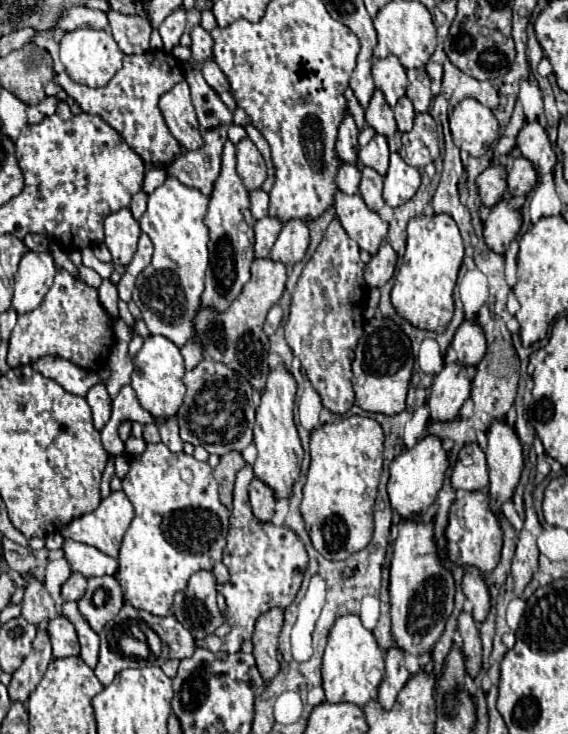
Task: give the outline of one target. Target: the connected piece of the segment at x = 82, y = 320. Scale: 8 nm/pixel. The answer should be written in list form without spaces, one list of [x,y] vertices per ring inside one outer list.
[[[59,269],[55,283],[43,303],[25,315],[17,315],[17,325],[11,331],[7,363],[19,367],[43,355],[59,355],[87,371],[101,371],[107,365],[113,345],[113,319],[99,303],[97,289],[77,281],[65,269]]]

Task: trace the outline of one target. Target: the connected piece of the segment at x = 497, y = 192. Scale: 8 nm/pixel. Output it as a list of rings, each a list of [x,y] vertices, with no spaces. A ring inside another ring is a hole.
[[[493,163],[489,165],[479,177],[477,177],[477,187],[479,187],[479,197],[483,205],[493,207],[507,191],[507,171],[505,165]]]

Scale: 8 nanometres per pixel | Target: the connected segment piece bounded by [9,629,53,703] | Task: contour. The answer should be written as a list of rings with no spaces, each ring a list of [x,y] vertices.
[[[37,629],[37,637],[33,639],[33,651],[23,659],[21,667],[13,673],[13,679],[9,683],[11,701],[25,703],[29,699],[29,695],[35,691],[35,687],[43,679],[51,659],[53,655],[51,655],[49,635],[47,631]]]

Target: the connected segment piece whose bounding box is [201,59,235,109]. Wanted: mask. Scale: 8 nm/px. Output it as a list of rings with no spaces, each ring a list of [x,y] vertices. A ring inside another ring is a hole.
[[[207,59],[207,61],[203,63],[203,67],[201,67],[201,73],[203,73],[205,81],[207,81],[207,83],[219,93],[219,97],[227,103],[227,107],[235,109],[235,99],[233,99],[233,95],[231,95],[231,91],[229,91],[229,81],[227,81],[225,73],[219,69],[219,65],[217,65],[213,59]]]

